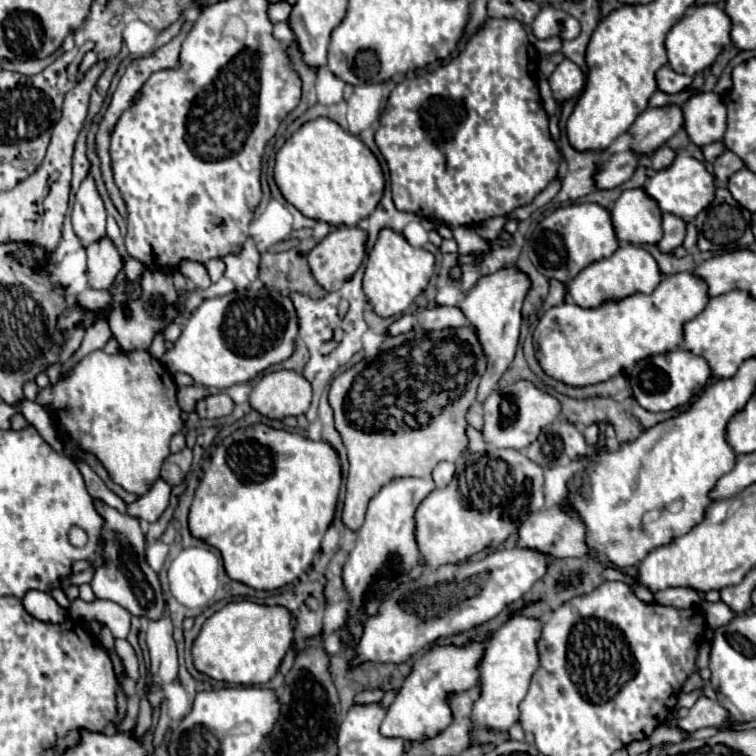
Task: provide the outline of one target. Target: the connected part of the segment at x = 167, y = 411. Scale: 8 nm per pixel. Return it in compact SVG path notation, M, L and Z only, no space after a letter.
M103 349L89 353L81 359L67 379L61 379L57 385L45 387L37 395L37 403L49 409L51 419L59 423L59 427L83 449L97 455L97 459L105 465L109 477L121 485L125 491L133 495L143 495L155 479L159 479L161 463L169 457L169 441L175 433L183 429L181 409L177 403L177 385L169 371L151 357L147 351L133 351L131 357L127 353L109 355Z

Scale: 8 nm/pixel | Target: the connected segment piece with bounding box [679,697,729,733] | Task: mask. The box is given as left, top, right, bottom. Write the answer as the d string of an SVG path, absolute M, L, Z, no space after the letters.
M699 697L697 703L689 709L689 715L685 719L679 719L679 727L693 733L703 727L717 727L727 719L727 711L721 707L721 703L709 699L709 697Z

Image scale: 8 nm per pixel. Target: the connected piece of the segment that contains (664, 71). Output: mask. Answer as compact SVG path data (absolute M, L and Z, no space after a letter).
M669 65L661 67L661 69L657 71L655 79L657 79L657 89L663 91L663 93L667 93L667 95L675 95L675 93L687 89L687 87L693 83L693 77L689 77L689 75L679 75L679 73L675 73Z

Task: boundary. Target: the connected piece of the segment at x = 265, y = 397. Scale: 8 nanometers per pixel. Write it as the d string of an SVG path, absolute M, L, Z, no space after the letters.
M291 369L267 373L249 395L251 407L271 419L307 413L311 399L311 383L299 371Z

